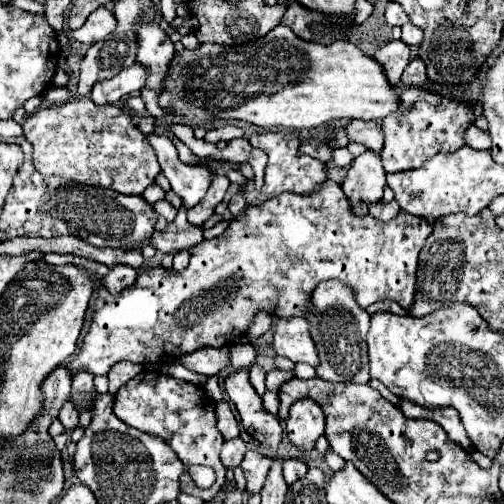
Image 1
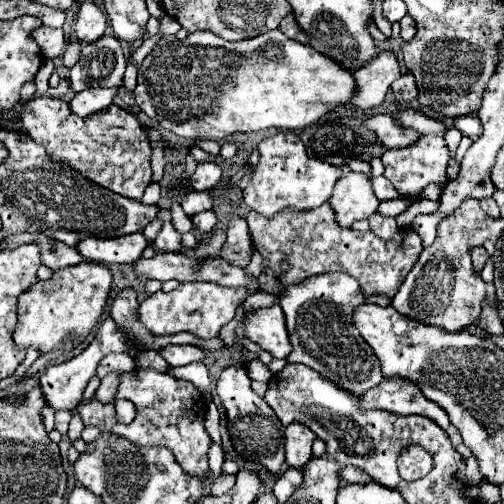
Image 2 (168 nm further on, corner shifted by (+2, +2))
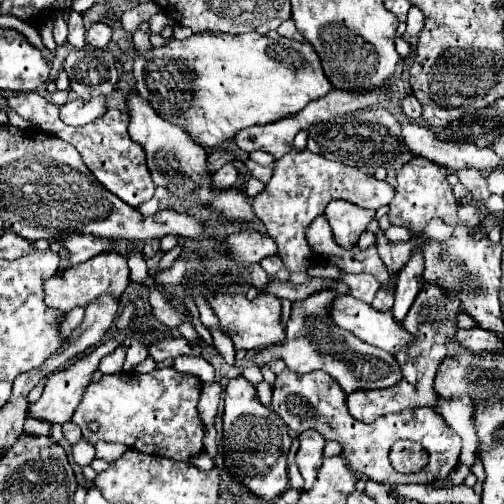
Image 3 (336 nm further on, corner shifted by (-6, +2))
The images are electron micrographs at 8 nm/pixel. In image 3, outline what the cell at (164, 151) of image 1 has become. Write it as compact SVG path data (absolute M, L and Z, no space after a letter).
M228 162L224 164L218 172L212 174L212 186L216 186L216 190L224 190L224 188L230 188L238 178L238 170Z

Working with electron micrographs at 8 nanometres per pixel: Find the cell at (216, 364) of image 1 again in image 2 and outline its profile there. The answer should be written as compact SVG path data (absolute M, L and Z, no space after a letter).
M166 346L160 354L170 366L186 366L204 360L204 352L198 346Z

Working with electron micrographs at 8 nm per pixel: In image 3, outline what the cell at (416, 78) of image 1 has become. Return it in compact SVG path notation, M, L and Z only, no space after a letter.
M408 94L404 100L402 100L402 112L410 118L410 120L418 120L420 118L420 102L414 94Z

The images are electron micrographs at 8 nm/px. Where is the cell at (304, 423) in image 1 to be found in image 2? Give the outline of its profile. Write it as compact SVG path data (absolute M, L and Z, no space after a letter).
M292 422L292 426L286 426L284 430L284 438L286 438L286 444L284 444L286 464L296 470L302 470L306 462L312 458L312 442L316 436L306 426Z

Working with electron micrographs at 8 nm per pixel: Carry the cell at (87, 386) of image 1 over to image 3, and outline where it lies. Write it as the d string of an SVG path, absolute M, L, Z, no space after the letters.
M80 438L80 442L72 446L72 456L74 456L74 462L80 466L90 464L94 460L94 446L90 442L84 442L84 438Z

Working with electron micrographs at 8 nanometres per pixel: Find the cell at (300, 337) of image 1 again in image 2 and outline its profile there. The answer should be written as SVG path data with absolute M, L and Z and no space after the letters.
M278 304L270 308L250 308L244 318L244 334L274 358L286 358L292 350Z

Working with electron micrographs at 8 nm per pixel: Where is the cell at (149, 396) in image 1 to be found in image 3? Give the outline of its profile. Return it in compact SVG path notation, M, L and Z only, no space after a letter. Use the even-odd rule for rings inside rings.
M162 368L152 370L148 374L138 372L120 372L102 376L100 382L92 382L86 388L86 394L76 408L72 420L82 428L82 436L90 440L90 444L96 444L98 440L106 442L120 442L128 448L136 448L144 454L158 454L158 456L170 456L180 462L190 462L194 456L204 452L204 422L198 416L198 398L200 398L202 384L196 376L180 374L174 368ZM98 422L98 432L90 432L88 424Z

